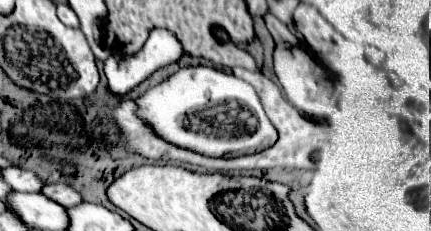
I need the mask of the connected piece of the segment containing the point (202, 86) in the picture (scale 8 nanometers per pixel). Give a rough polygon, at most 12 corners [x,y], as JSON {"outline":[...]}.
{"outline":[[199,65],[135,103],[165,141],[209,157],[277,141],[255,89]]}

